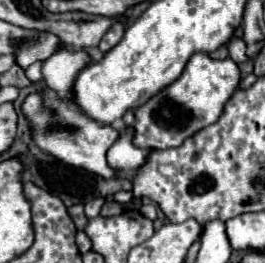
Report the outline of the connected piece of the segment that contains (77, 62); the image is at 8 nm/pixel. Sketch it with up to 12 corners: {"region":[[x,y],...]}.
{"region":[[62,48],[42,64],[46,84],[70,100],[76,74],[88,64],[82,50]]}

